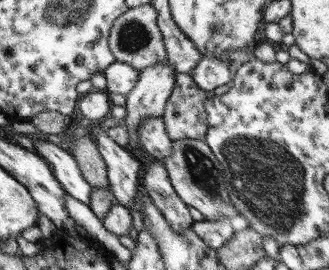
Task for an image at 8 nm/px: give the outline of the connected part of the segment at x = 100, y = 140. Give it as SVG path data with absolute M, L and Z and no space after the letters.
M97 128L92 133L93 141L103 162L108 182L108 190L116 200L115 205L121 205L127 209L138 200L137 173L139 174L139 160L129 155L124 147L106 135L107 128Z

